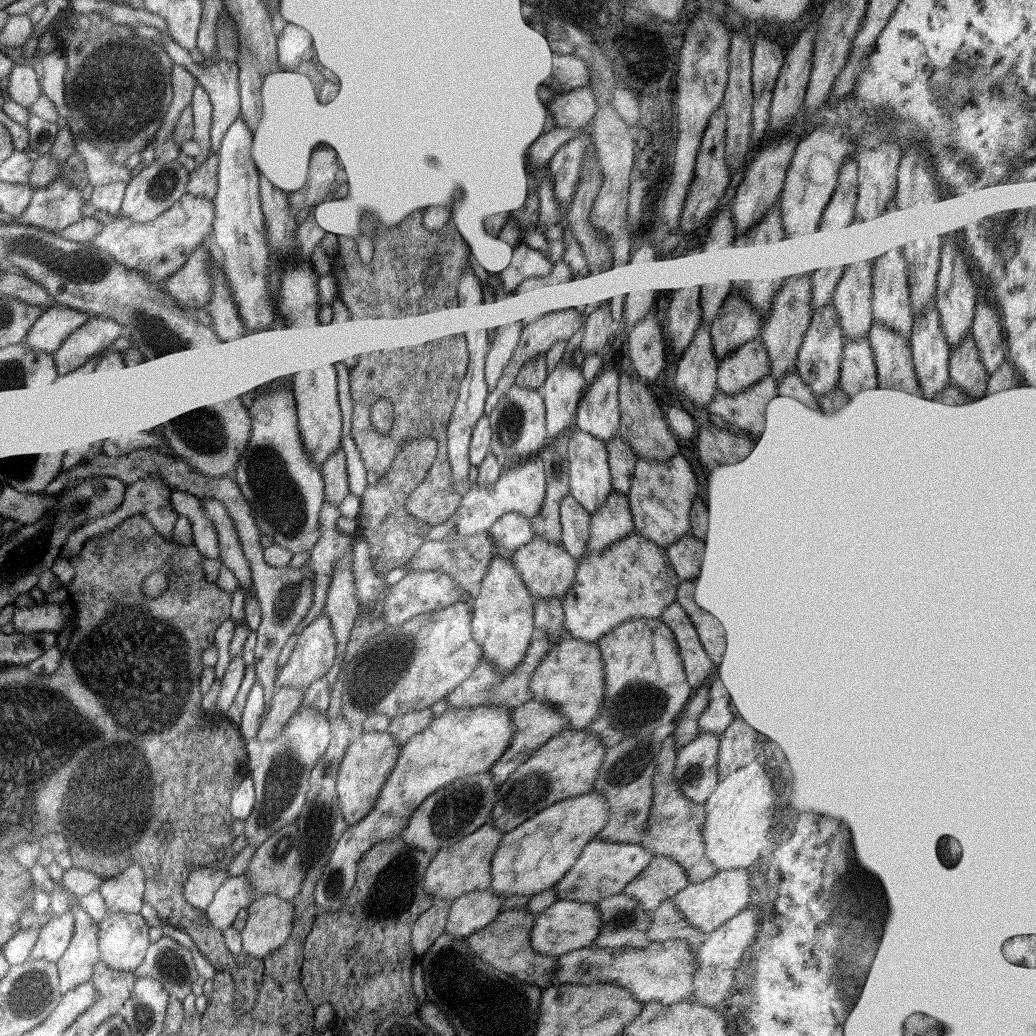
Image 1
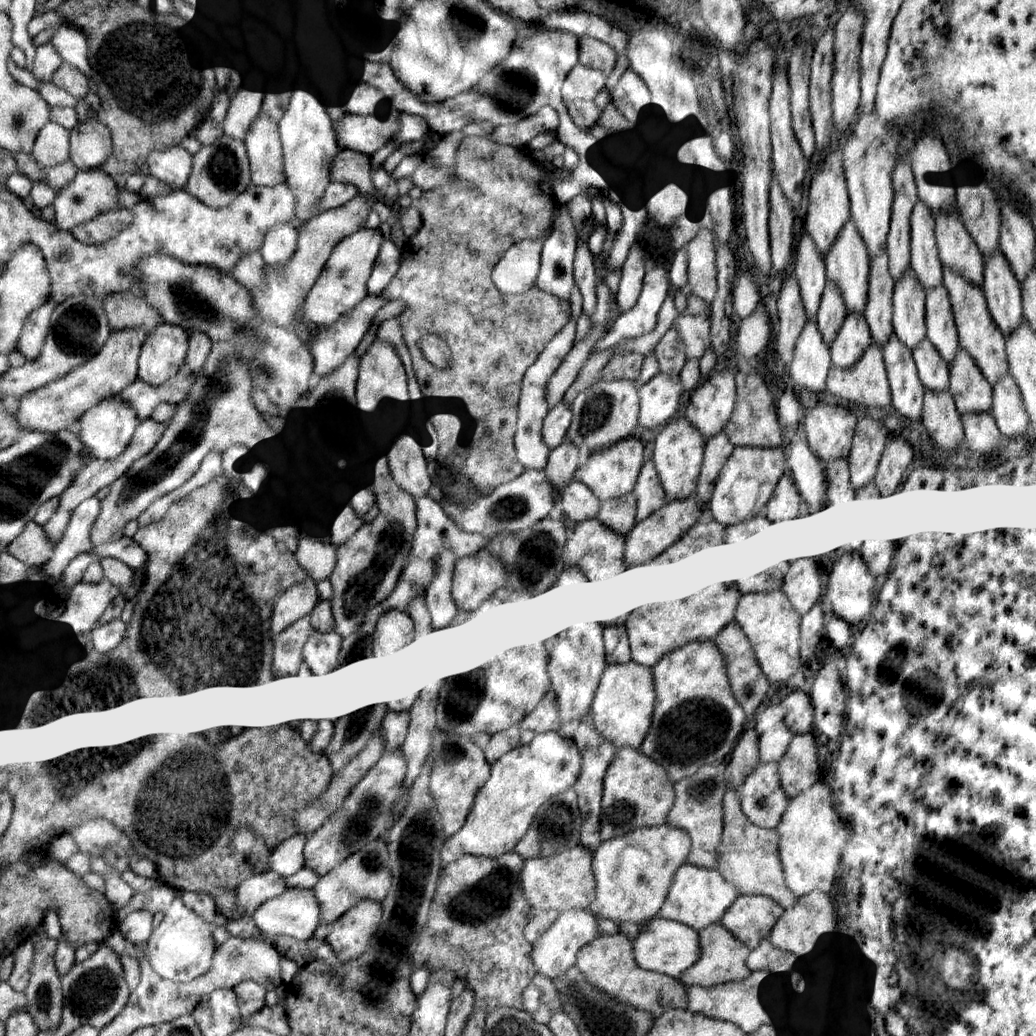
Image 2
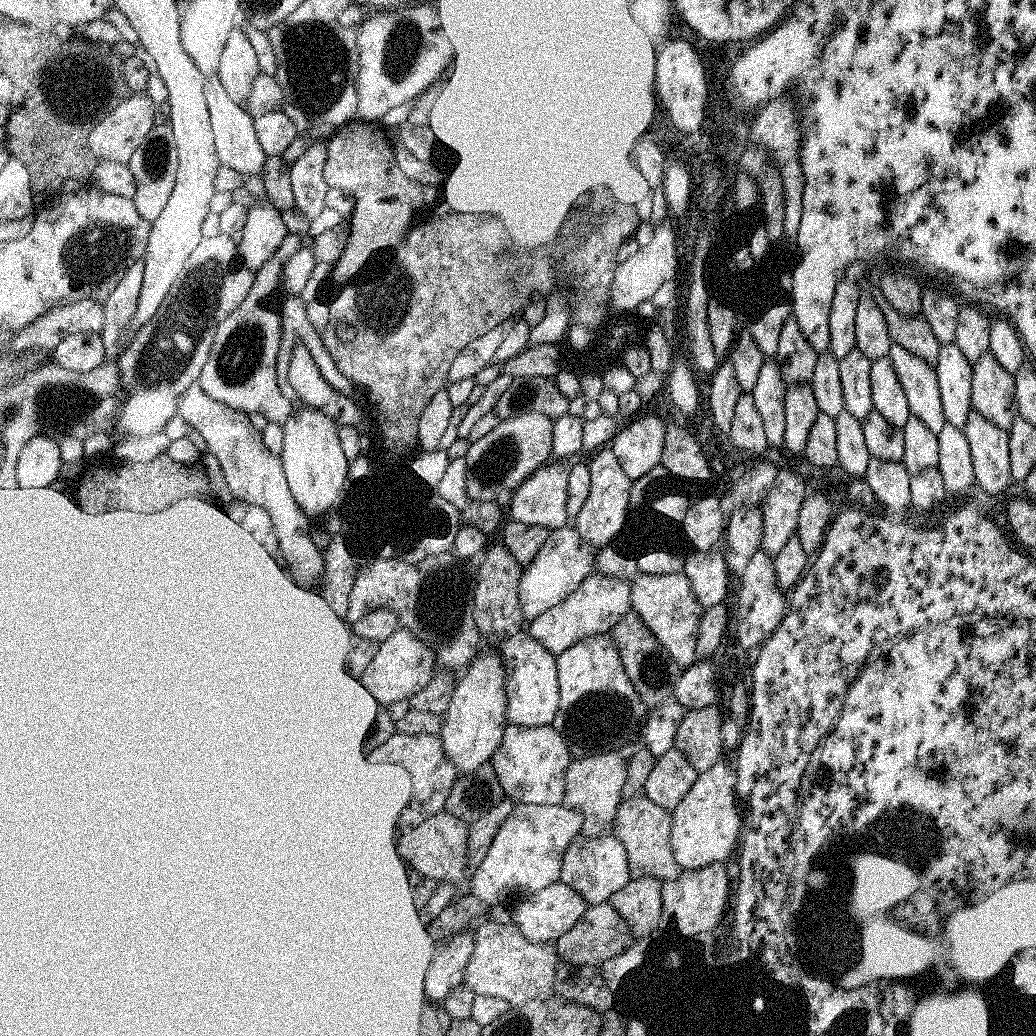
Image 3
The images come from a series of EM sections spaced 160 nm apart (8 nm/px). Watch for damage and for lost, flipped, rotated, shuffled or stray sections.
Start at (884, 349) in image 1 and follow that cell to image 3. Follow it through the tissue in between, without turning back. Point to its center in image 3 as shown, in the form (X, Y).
(919, 378)

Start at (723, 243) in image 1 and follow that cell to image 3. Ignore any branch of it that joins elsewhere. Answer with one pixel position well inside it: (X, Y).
(748, 360)

